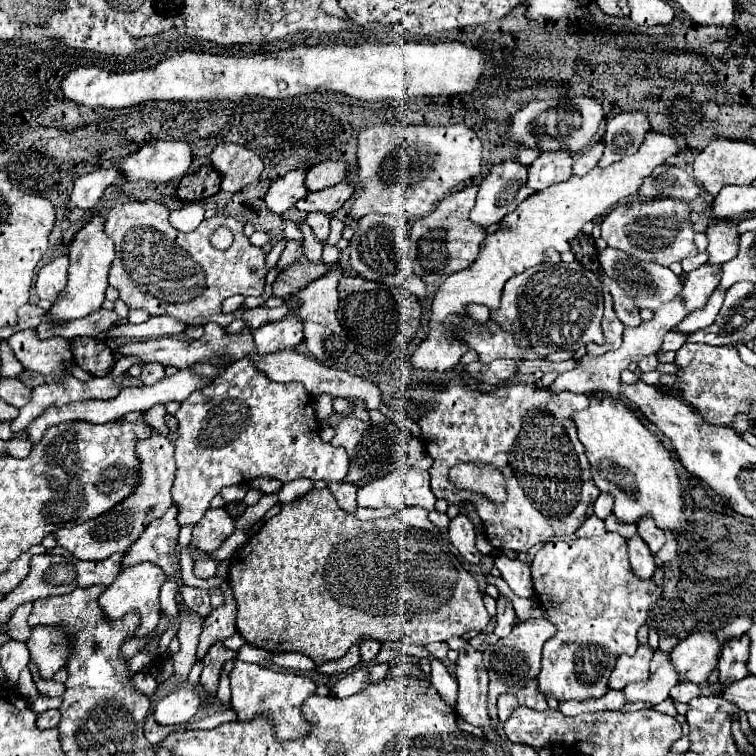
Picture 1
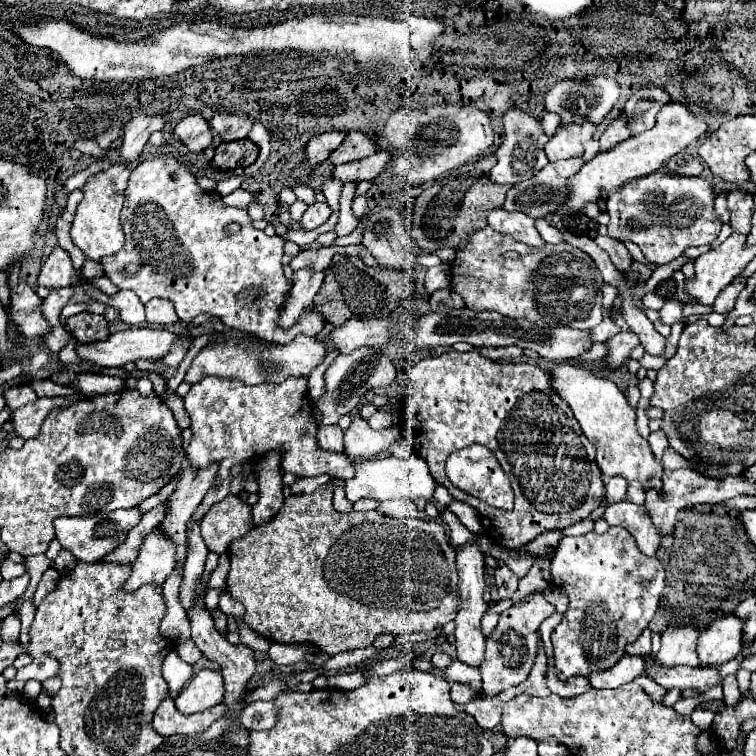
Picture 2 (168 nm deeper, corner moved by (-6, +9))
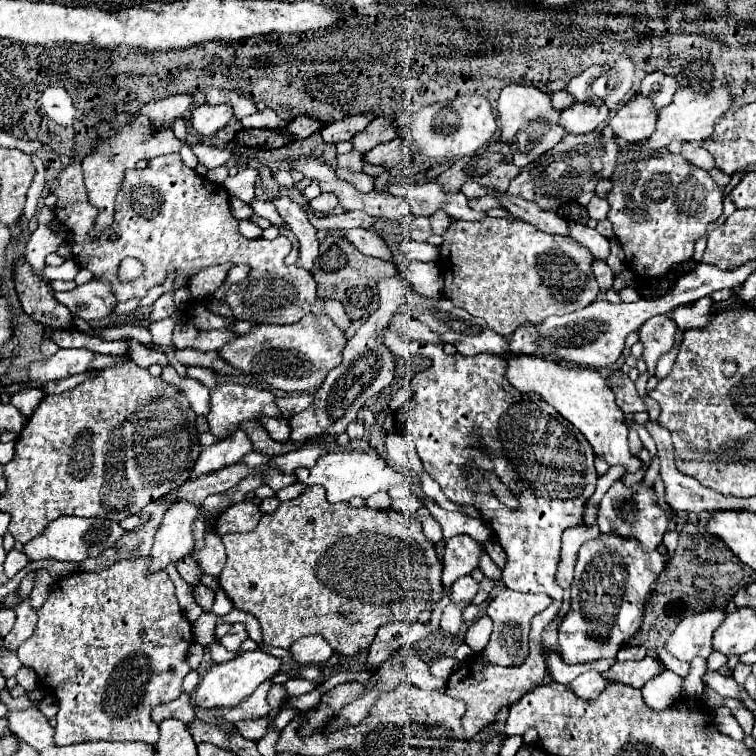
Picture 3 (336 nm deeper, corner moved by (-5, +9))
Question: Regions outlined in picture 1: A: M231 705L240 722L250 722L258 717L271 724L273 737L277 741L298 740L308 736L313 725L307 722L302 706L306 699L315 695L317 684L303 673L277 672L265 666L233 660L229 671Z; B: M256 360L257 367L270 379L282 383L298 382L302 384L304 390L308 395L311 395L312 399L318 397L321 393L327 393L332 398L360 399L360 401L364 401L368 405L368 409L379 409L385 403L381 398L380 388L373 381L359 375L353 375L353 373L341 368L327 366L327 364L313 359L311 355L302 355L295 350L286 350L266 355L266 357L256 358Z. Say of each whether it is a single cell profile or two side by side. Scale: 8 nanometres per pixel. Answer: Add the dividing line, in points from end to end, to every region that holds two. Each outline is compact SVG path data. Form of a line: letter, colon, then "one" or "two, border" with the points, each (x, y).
A: one
B: one

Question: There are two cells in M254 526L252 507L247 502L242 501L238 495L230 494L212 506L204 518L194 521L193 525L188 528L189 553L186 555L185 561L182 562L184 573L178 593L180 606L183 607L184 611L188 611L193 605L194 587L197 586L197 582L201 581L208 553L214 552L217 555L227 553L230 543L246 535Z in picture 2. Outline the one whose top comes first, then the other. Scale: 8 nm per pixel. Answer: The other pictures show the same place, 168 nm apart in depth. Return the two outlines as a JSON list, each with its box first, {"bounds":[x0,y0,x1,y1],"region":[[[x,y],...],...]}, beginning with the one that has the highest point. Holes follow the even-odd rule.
[{"bounds":[198,494,254,554],"region":[[[230,494],[198,520],[200,534],[209,552],[225,554],[232,541],[254,528],[252,507],[238,495]]]},{"bounds":[178,521,209,611],"region":[[[194,521],[193,525],[188,528],[187,541],[189,545],[189,553],[182,562],[184,573],[179,588],[178,599],[180,606],[184,611],[188,611],[194,602],[194,587],[197,582],[201,581],[204,573],[205,560],[209,550],[207,544],[204,544],[200,534],[200,523]]]}]

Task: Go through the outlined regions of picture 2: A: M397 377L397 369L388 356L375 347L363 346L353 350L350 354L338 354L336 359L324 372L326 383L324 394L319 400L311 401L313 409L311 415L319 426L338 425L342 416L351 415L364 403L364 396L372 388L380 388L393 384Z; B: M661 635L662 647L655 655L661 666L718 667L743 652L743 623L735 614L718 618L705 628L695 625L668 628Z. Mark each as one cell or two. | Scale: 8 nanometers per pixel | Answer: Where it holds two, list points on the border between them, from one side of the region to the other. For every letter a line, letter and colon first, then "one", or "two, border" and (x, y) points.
A: one
B: two, border (702, 628), (695, 647), (701, 666)

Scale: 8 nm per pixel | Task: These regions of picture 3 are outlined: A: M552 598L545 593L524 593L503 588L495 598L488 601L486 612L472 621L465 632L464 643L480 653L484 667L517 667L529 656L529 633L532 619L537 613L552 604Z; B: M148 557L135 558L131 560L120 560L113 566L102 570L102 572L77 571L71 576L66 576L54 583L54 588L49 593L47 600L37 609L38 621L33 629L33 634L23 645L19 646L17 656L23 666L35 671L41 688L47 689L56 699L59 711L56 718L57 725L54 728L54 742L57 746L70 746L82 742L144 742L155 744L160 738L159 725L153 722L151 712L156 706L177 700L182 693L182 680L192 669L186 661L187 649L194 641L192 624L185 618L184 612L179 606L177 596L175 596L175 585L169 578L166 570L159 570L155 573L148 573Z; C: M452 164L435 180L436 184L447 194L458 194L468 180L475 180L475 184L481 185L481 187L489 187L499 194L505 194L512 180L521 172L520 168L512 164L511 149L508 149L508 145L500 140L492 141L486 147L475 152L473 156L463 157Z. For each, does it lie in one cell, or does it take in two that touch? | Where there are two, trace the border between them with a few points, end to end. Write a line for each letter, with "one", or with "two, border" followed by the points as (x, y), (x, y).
A: two, border (485, 613), (492, 620), (492, 629), (488, 641), (480, 652)
B: one
C: one

